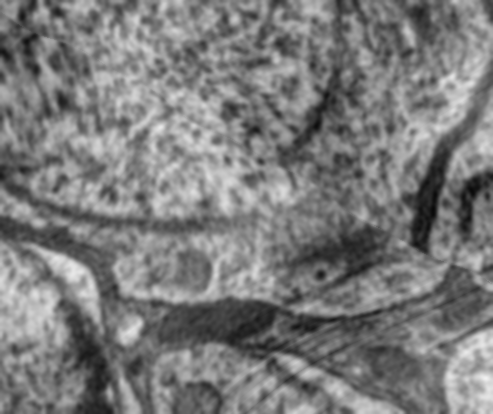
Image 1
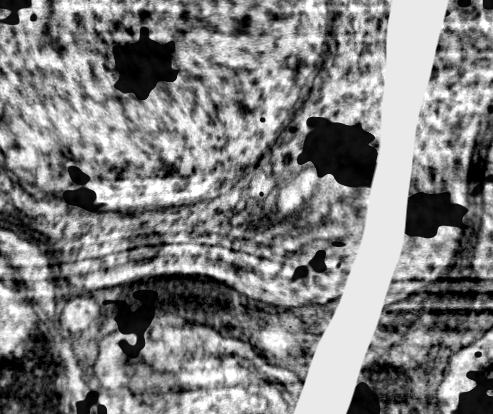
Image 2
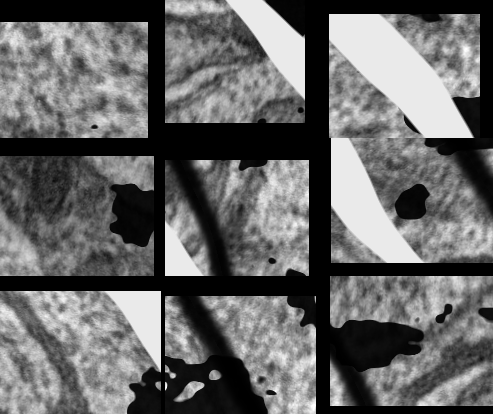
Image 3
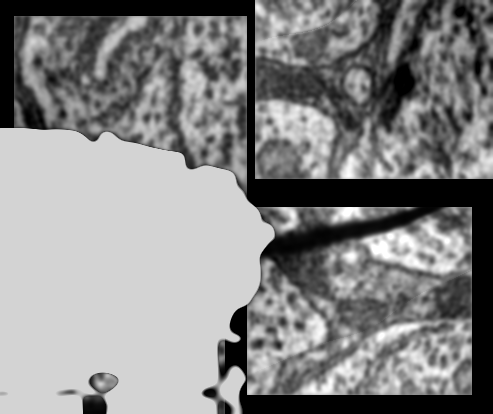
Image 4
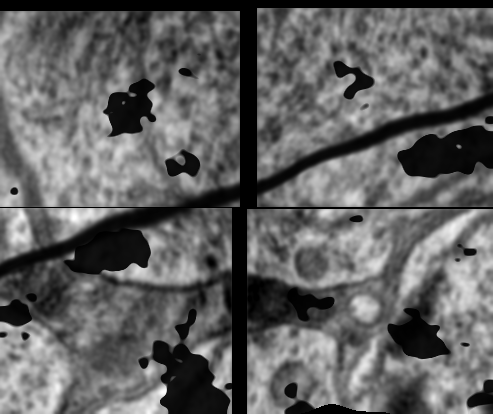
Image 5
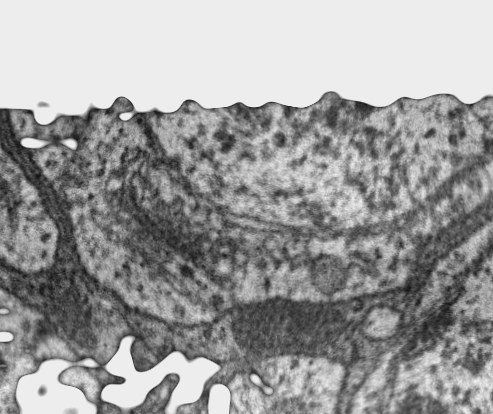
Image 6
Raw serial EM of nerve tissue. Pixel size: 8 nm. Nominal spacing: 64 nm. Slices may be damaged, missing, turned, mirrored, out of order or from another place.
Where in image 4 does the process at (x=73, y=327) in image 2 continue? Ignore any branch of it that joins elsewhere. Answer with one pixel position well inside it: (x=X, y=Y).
(x=357, y=84)

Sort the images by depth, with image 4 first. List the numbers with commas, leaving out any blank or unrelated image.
4, 6, 5, 1, 3, 2

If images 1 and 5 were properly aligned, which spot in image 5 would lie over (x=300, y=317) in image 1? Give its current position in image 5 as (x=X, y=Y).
(x=200, y=284)

